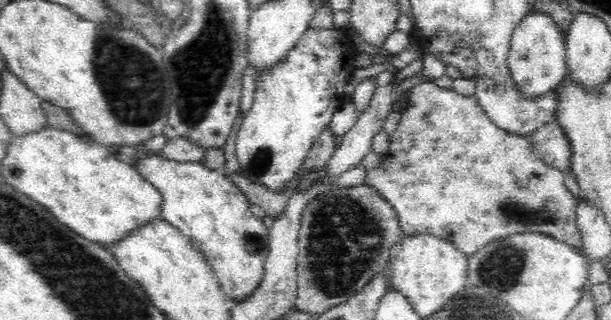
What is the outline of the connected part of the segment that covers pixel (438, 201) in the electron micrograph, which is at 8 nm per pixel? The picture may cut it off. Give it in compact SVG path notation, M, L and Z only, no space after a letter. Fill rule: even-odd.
M424 80L418 83L414 88L411 88L407 96L409 98L407 100L407 109L401 114L401 121L398 123L397 129L390 136L389 149L381 155L382 162L379 162L376 168L368 170L368 176L365 181L365 184L373 186L376 192L394 207L400 221L400 226L406 236L434 234L436 237L448 239L448 241L454 243L468 257L477 253L487 244L516 233L547 234L584 252L581 234L576 224L577 203L580 199L572 195L572 192L565 186L565 173L547 165L536 156L529 136L520 136L500 128L479 105L475 95L460 95L452 87L440 88L435 81Z

